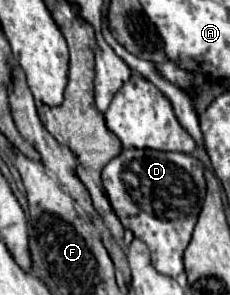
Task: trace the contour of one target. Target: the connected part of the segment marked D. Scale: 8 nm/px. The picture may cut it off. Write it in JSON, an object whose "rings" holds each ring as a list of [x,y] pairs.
{"rings":[[[124,149],[118,157],[114,157],[102,171],[102,185],[118,215],[124,229],[130,229],[136,239],[142,239],[152,255],[152,265],[170,277],[176,277],[184,271],[182,253],[190,243],[204,195],[206,195],[206,179],[204,167],[198,159],[186,153],[168,153],[168,151],[152,151],[152,149]]]}

